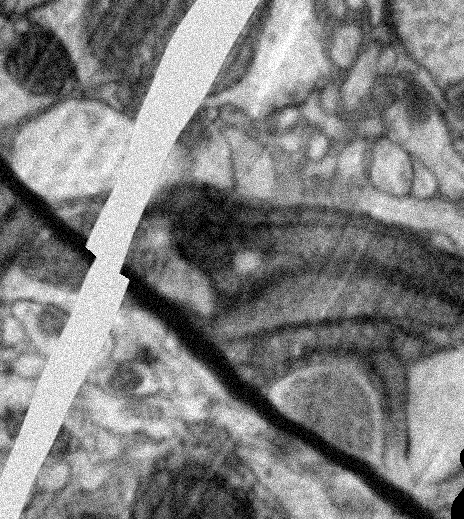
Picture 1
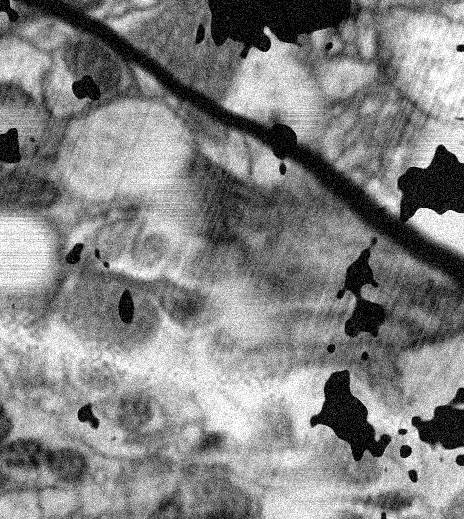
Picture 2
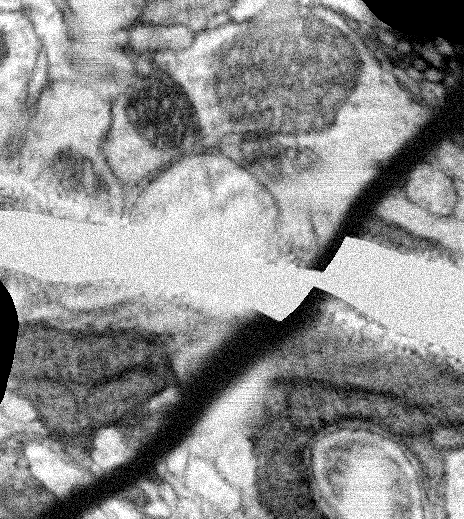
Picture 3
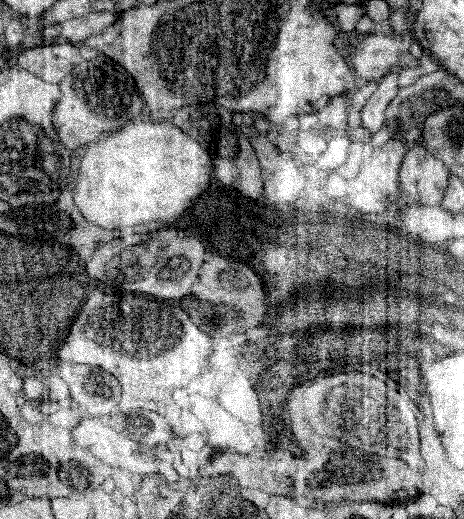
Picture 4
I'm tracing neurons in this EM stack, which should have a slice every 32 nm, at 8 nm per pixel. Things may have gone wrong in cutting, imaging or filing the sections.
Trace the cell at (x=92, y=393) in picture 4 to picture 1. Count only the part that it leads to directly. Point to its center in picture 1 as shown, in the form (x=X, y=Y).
(x=52, y=332)

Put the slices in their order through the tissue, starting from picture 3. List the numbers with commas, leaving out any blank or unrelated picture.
3, 1, 4, 2

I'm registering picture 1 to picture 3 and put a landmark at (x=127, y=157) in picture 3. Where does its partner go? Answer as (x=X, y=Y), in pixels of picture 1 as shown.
(x=8, y=103)

